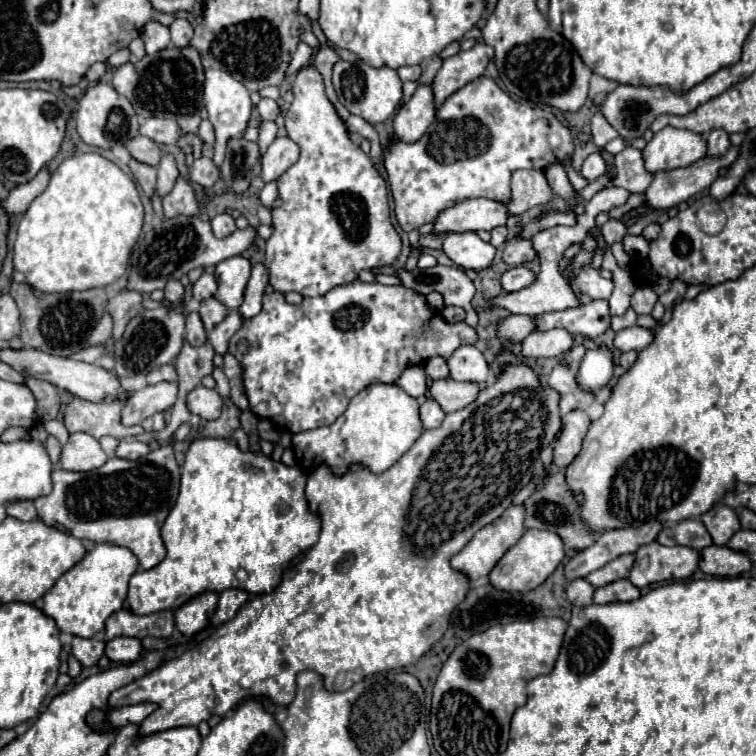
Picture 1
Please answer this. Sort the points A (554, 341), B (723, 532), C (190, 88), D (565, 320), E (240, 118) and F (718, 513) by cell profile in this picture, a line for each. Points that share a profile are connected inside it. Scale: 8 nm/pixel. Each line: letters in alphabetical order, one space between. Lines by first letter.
A
B F
C
D
E

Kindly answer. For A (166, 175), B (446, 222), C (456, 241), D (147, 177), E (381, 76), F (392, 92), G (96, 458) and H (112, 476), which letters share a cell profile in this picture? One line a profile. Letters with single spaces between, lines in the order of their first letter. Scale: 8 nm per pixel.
A
B
C
D
E F
G
H

